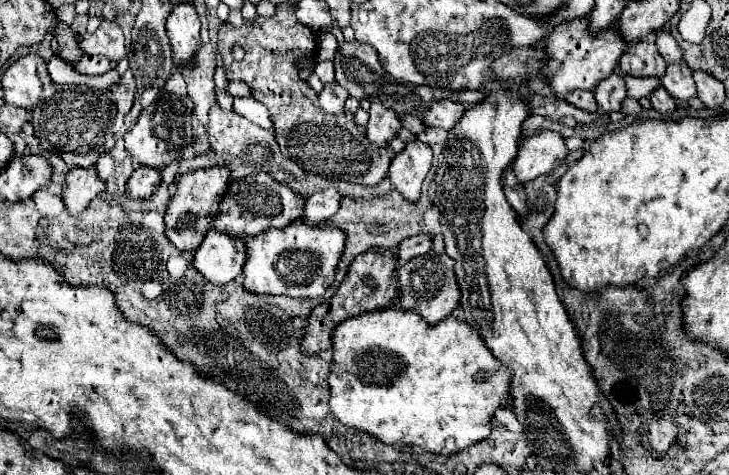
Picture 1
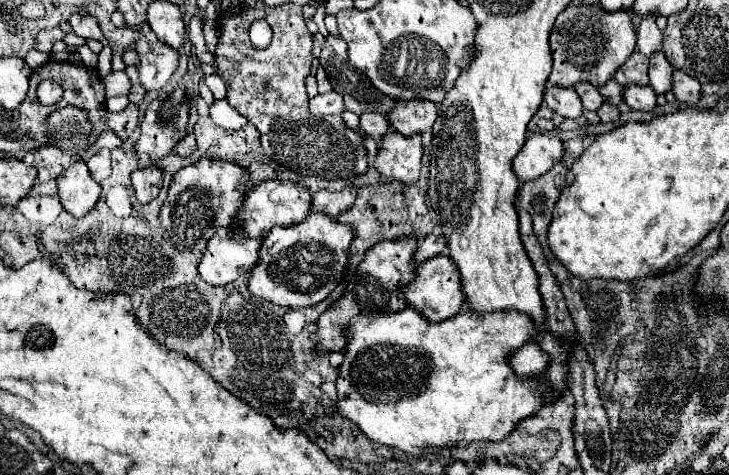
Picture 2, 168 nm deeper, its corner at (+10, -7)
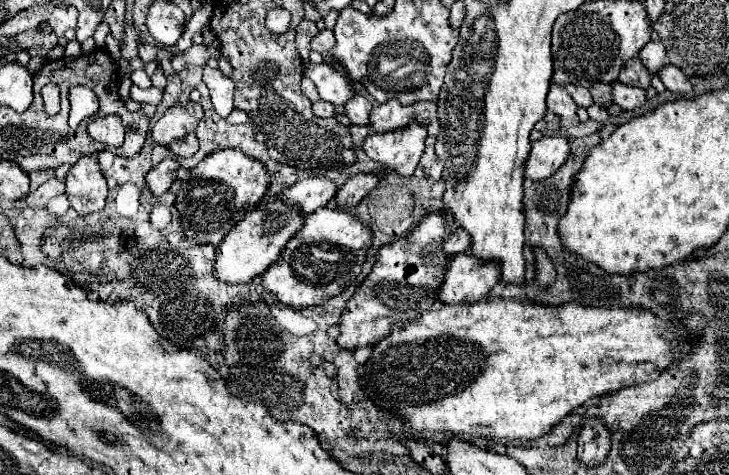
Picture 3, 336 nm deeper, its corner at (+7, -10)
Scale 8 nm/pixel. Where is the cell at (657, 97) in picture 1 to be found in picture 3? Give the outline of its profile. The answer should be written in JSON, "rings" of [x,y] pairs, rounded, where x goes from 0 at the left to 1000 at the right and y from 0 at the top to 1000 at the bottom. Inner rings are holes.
{"rings":[[[841,173],[838,177],[838,202],[841,202],[841,215],[846,223],[852,223],[855,232],[868,232],[868,227],[877,227],[885,219],[885,189],[877,189],[877,185],[866,185],[866,181],[855,181],[852,173]]]}

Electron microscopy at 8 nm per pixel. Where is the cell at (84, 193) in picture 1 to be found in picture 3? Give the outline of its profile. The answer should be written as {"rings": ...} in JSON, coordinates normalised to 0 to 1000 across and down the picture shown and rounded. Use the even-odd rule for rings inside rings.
{"rings":[[[133,328],[108,333],[89,375],[92,413],[106,451],[125,451],[144,434],[147,383],[139,366]]]}

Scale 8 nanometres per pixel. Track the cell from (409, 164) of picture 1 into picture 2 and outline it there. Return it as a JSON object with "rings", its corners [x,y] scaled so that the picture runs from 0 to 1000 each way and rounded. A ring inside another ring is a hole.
{"rings":[[[535,276],[524,288],[513,352],[532,381],[565,389],[573,381],[576,335],[579,335],[576,284],[554,288],[546,276]]]}

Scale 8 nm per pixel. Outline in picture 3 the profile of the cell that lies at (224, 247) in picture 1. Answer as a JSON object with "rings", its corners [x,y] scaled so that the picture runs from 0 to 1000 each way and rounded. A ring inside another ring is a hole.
{"rings":[[[383,417],[361,421],[350,442],[339,446],[336,459],[322,472],[322,480],[317,480],[317,488],[300,514],[295,581],[311,598],[339,598],[350,581],[358,581],[361,568],[366,568],[372,552],[383,543],[391,509],[396,509],[410,488],[416,467],[418,455],[410,451],[410,442],[402,434],[394,434],[394,425],[383,425]]]}

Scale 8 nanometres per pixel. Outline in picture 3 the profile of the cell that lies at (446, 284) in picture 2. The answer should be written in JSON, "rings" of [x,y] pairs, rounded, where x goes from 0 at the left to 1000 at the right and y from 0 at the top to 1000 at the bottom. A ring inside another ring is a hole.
{"rings":[[[646,531],[616,543],[610,594],[602,606],[608,640],[649,640],[663,632],[684,594],[684,552],[657,552]]]}

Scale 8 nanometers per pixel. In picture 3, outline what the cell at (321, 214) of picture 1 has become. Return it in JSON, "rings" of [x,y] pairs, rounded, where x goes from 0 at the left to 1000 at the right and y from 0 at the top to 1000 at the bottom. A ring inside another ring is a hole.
{"rings":[[[523,354],[520,366],[490,366],[490,371],[479,375],[465,396],[465,404],[462,404],[460,421],[457,421],[457,434],[471,438],[471,442],[487,438],[495,425],[495,417],[501,417],[520,387],[520,379],[523,379],[525,366],[528,366],[528,358]]]}

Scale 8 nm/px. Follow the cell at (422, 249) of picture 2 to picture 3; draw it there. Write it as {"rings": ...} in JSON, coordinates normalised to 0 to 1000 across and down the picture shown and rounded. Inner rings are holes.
{"rings":[[[630,476],[608,514],[608,526],[621,539],[621,535],[630,535],[630,531],[641,531],[646,518],[646,497]]]}

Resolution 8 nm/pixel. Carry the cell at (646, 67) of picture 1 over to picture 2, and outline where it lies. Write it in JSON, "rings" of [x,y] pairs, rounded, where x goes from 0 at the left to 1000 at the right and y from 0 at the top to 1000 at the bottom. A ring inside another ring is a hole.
{"rings":[[[870,107],[867,120],[845,149],[842,166],[850,179],[889,179],[889,120]]]}

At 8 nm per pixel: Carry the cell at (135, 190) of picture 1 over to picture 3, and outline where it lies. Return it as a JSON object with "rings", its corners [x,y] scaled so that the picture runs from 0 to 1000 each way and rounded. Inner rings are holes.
{"rings":[[[235,333],[218,341],[215,349],[210,349],[204,358],[202,392],[210,404],[210,413],[221,413],[226,400],[235,396],[237,379],[243,375],[243,358],[246,358],[246,345],[243,345],[243,337],[235,337]]]}

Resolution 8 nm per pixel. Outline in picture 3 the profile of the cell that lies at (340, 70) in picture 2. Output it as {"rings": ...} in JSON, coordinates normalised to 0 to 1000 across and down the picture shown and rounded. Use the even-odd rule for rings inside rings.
{"rings":[[[440,63],[432,80],[427,80],[427,101],[432,101],[438,114],[449,114],[451,101],[457,101],[460,93],[460,80],[457,80],[457,67],[454,63]]]}

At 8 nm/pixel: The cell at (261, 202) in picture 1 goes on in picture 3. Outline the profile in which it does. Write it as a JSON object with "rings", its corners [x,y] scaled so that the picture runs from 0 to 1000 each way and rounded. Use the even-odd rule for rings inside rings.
{"rings":[[[416,375],[405,392],[396,392],[383,408],[383,421],[407,434],[416,451],[427,451],[440,434],[449,434],[462,408],[462,387],[451,375]]]}

